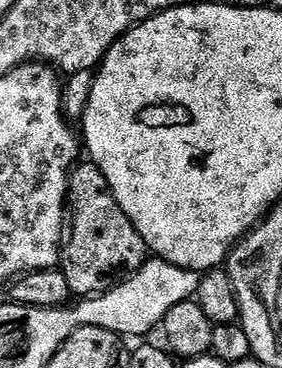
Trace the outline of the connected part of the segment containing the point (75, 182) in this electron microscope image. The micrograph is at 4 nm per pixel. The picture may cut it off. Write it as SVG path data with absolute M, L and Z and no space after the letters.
M89 160L75 165L70 172L68 214L72 221L62 248L60 269L68 280L71 295L84 299L105 294L131 278L148 260L140 232L136 232L132 220L124 216L120 204L110 195L110 185L100 168Z

